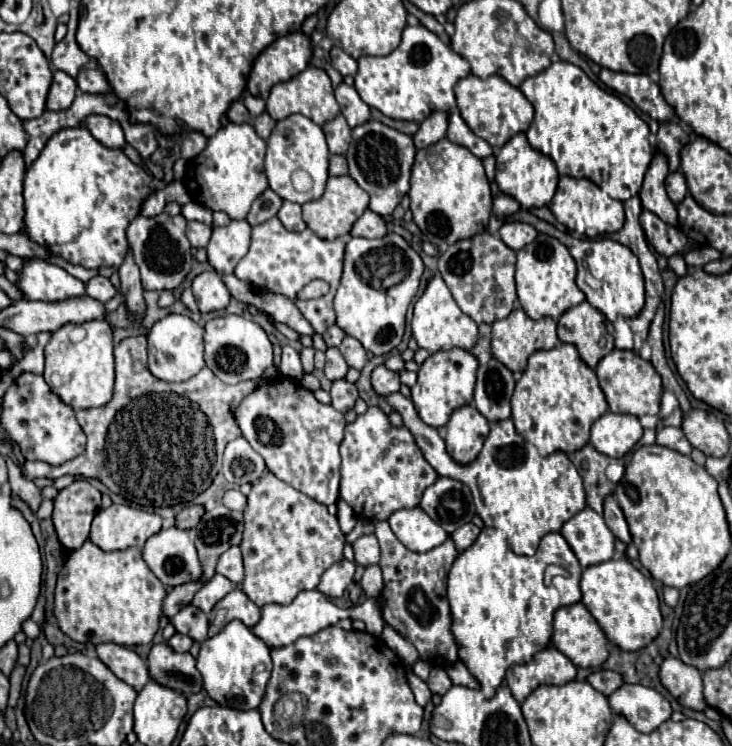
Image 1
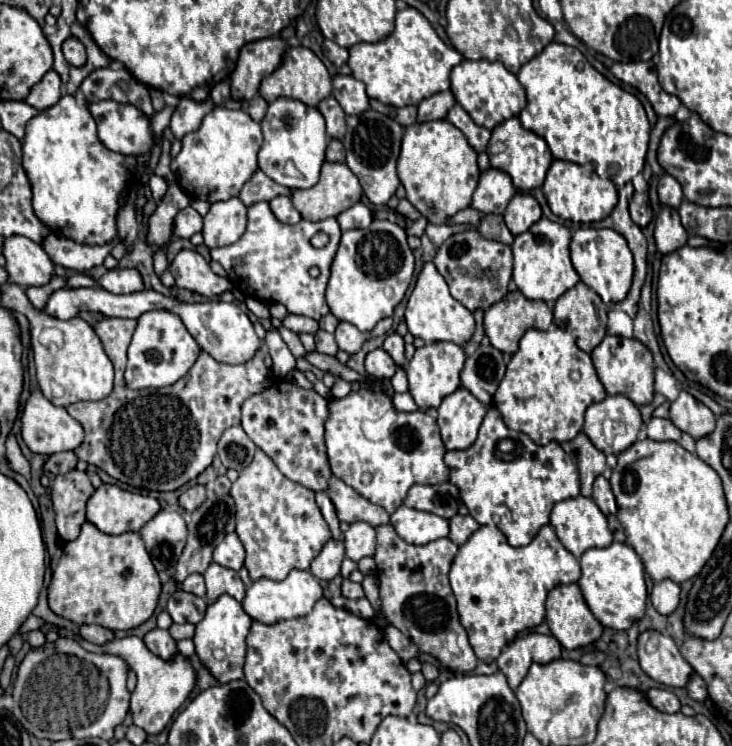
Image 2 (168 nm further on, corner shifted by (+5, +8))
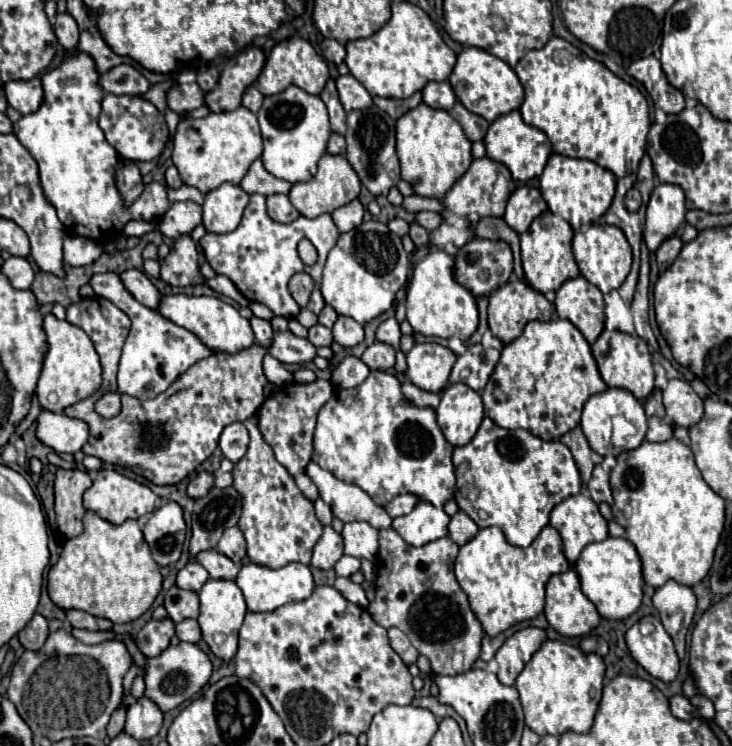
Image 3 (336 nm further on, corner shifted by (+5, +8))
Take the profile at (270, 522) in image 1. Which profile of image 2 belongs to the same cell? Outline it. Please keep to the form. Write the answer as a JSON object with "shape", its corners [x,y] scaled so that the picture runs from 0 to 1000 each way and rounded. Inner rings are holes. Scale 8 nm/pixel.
{"shape":[[[355,602],[342,626],[320,645],[314,664],[322,672],[322,717],[336,736],[333,760],[344,779],[355,773],[388,779],[399,763],[421,765],[426,749],[454,723],[451,706],[429,672],[429,658],[388,639]]]}

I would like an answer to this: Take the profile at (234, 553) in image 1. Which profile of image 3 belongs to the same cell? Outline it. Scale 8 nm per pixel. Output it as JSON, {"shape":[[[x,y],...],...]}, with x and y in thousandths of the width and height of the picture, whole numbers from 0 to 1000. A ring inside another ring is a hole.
{"shape":[[[314,706],[306,712],[306,717],[298,728],[298,739],[306,741],[309,747],[314,747],[322,757],[331,757],[331,749],[336,747],[336,723],[333,723],[328,706]]]}

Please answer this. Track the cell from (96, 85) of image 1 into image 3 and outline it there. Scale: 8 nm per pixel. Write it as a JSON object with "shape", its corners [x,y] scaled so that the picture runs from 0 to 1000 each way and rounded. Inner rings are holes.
{"shape":[[[79,17],[77,20],[77,31],[74,31],[74,42],[79,50],[79,58],[98,68],[107,60],[107,34],[101,28],[101,23],[96,17]]]}

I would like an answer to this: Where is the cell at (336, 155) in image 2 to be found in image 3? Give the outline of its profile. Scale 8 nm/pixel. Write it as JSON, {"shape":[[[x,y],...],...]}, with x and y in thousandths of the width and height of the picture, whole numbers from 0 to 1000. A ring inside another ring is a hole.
{"shape":[[[454,178],[451,189],[448,189],[448,205],[454,208],[467,208],[473,202],[473,189],[464,178]]]}

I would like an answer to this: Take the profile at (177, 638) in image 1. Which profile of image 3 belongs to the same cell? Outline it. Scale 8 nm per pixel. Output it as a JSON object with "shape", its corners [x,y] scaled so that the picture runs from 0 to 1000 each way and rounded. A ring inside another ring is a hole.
{"shape":[[[257,830],[257,832],[246,832],[240,838],[240,851],[246,859],[257,859],[257,862],[270,862],[276,854],[273,838],[268,830]]]}

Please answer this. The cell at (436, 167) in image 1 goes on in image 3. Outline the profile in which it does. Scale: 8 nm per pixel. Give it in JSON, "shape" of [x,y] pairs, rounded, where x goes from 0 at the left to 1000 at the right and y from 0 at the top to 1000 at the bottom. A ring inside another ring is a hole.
{"shape":[[[574,138],[568,146],[560,146],[557,151],[552,151],[552,157],[546,157],[541,162],[541,205],[544,205],[546,224],[549,224],[549,240],[555,240],[566,251],[566,259],[571,259],[577,264],[604,267],[615,256],[620,243],[626,237],[631,237],[634,229],[639,227],[639,221],[645,218],[642,197],[645,197],[645,192],[628,173],[626,162],[620,162],[615,157],[615,151],[607,146],[590,146],[579,138]]]}

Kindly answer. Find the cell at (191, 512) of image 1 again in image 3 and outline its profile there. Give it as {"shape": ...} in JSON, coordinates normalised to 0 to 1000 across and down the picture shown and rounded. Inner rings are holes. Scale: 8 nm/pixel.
{"shape":[[[273,631],[260,647],[257,647],[257,664],[262,669],[273,669],[273,666],[281,666],[284,658],[290,655],[292,650],[292,637],[287,631]]]}

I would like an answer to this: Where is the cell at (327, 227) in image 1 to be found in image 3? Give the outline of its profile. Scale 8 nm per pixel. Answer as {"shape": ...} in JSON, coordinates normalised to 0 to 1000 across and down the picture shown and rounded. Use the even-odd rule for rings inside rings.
{"shape":[[[443,205],[434,216],[432,235],[423,243],[402,245],[393,264],[410,288],[426,294],[426,291],[434,291],[440,286],[454,286],[456,280],[484,269],[489,264],[489,259],[492,259],[492,240],[486,237],[486,229],[481,227],[481,221],[475,221],[475,216],[467,208]]]}

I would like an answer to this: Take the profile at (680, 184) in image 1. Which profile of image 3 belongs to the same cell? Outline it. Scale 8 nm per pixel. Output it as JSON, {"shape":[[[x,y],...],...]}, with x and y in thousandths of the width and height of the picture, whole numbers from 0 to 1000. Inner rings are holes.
{"shape":[[[902,245],[893,251],[883,275],[880,323],[888,336],[896,336],[910,320],[921,318],[934,299],[937,264],[926,248]]]}

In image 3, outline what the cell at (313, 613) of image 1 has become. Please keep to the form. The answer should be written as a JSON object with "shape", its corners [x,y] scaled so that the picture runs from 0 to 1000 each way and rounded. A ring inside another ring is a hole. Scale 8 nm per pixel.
{"shape":[[[342,752],[342,755],[331,757],[331,763],[322,773],[322,782],[331,790],[333,806],[342,819],[374,819],[388,808],[421,803],[429,790],[423,760],[413,757],[413,755],[393,755],[383,763],[366,763],[361,757],[350,757]]]}

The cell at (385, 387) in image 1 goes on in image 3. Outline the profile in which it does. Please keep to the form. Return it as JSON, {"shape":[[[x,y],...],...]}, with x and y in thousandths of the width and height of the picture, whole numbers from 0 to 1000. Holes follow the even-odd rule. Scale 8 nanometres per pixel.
{"shape":[[[511,457],[505,465],[500,465],[500,471],[495,473],[495,484],[505,492],[505,495],[519,495],[519,497],[533,497],[538,492],[538,476],[541,471],[536,468],[536,462],[525,462],[519,457]]]}

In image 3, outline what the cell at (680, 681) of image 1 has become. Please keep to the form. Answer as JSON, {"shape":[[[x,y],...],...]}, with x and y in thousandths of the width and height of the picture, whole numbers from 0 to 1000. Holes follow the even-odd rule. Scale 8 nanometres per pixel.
{"shape":[[[896,824],[877,827],[855,846],[855,865],[861,878],[896,910],[921,913],[929,886],[921,862]]]}

